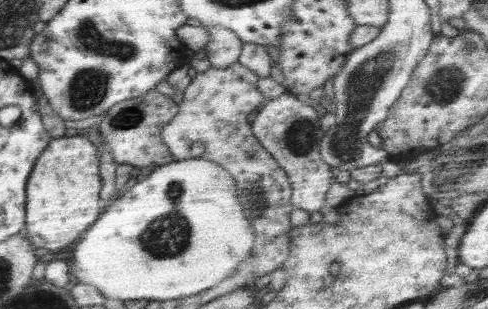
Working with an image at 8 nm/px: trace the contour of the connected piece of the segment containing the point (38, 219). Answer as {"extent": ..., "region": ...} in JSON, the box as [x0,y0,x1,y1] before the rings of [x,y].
{"extent":[24,135,101,251],"region":[[[91,135],[52,138],[37,159],[26,185],[24,229],[36,249],[59,251],[77,241],[98,219],[101,195],[99,149]]]}

